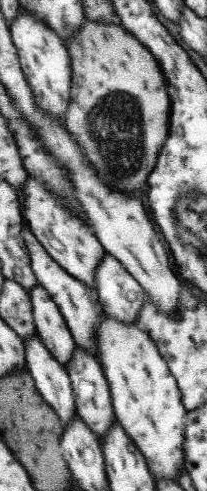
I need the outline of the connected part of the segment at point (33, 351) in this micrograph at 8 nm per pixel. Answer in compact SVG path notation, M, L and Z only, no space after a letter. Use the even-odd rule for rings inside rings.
M38 333L24 341L27 369L34 377L37 389L61 416L62 423L68 426L77 413L77 404L69 372L64 369L66 366L54 357Z

